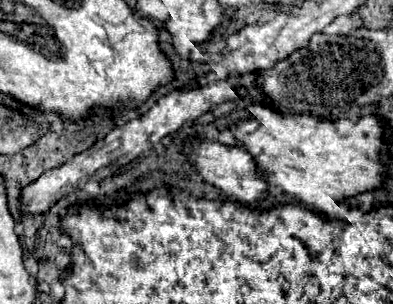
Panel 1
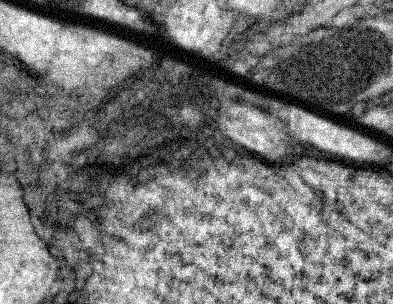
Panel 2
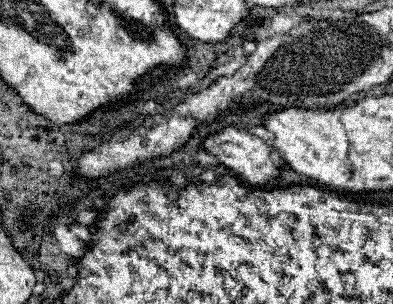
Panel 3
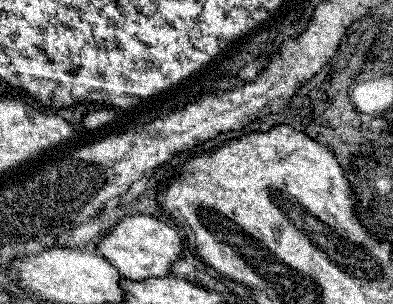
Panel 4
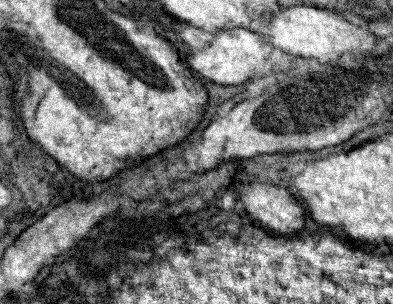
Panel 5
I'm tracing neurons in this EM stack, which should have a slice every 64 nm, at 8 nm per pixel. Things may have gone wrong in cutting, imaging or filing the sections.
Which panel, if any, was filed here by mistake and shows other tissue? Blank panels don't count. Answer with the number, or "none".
none

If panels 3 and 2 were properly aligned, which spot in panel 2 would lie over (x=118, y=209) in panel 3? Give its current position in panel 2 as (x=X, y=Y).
(x=142, y=199)

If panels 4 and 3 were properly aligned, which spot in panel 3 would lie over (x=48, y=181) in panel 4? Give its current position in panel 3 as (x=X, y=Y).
(x=304, y=74)

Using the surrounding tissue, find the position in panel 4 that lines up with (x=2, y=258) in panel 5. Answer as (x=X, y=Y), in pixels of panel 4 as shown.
(x=350, y=25)

